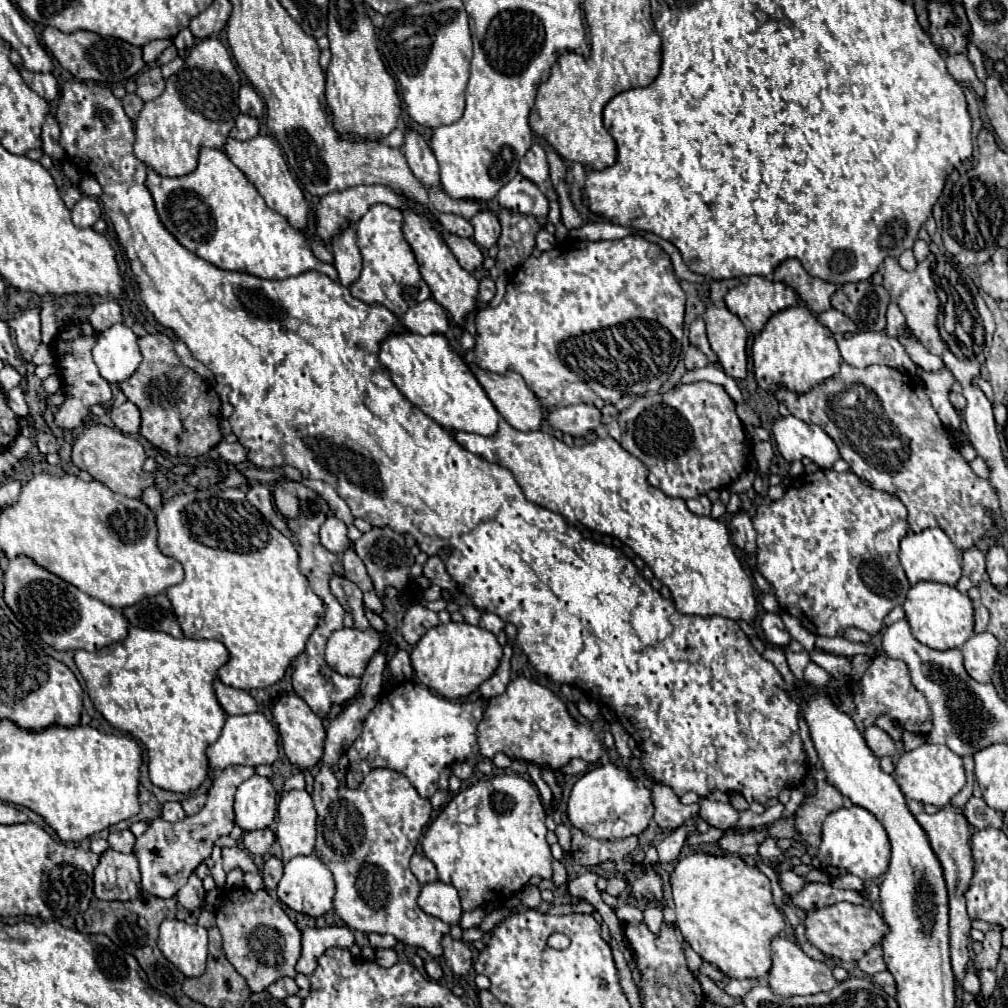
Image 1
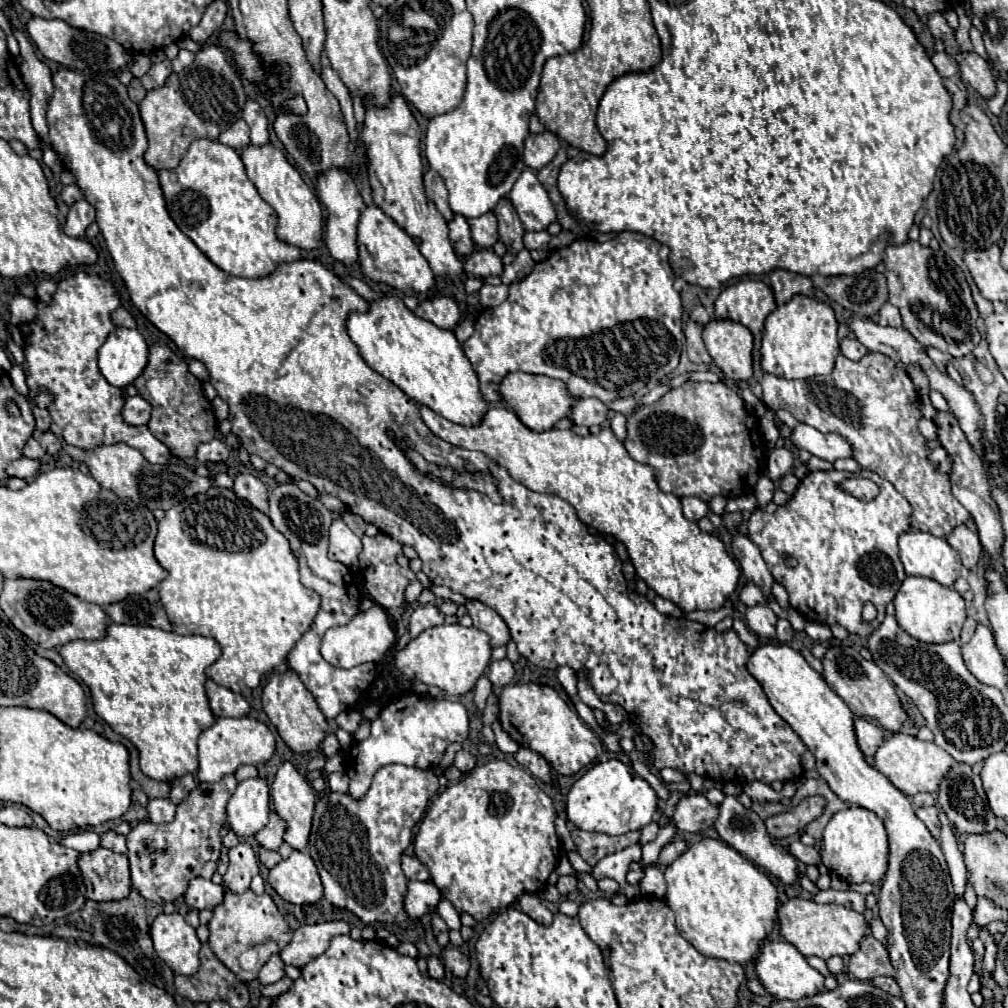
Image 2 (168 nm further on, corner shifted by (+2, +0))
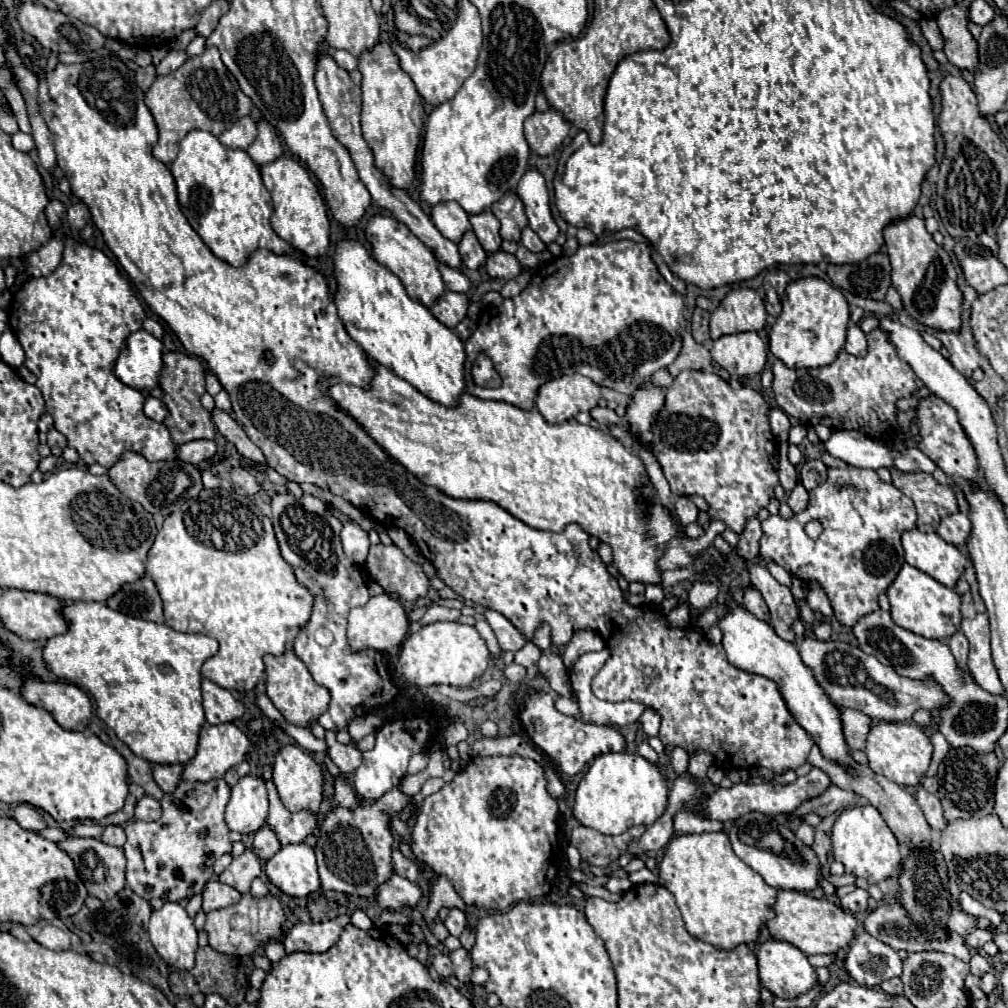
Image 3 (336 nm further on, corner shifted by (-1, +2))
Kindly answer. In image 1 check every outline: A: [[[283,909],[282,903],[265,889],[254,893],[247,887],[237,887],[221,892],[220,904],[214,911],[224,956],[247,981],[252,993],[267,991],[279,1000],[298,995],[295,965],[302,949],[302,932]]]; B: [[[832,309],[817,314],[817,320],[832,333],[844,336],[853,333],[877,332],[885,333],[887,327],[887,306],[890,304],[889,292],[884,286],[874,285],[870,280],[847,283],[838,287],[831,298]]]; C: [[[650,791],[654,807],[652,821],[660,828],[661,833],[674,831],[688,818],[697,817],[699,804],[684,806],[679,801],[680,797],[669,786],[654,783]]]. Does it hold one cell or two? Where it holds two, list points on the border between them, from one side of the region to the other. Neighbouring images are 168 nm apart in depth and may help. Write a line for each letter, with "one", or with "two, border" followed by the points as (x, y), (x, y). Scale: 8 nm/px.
A: two, border (293, 978), (281, 977), (276, 979), (266, 990)
B: two, border (832, 309), (838, 309), (842, 312), (854, 324), (857, 331)
C: one

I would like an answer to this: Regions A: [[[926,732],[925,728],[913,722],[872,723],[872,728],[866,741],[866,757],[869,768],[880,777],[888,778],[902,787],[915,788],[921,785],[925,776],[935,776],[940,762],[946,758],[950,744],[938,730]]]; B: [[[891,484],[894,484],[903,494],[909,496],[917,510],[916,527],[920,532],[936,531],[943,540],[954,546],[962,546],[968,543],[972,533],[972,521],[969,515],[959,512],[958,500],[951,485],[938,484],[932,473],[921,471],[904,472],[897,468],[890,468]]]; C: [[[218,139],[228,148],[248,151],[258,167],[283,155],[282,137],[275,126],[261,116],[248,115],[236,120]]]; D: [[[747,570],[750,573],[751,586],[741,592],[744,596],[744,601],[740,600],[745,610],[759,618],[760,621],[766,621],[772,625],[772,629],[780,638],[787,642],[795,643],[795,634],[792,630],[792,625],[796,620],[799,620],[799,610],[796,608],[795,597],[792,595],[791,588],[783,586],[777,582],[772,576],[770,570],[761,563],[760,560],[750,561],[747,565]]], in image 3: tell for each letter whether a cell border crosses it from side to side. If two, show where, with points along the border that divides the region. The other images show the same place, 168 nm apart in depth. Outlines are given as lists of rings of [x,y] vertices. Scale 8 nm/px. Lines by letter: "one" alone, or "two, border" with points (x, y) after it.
A: two, border (930, 734), (928, 737), (933, 747), (933, 753), (925, 773), (926, 775)
B: two, border (958, 512), (955, 511), (945, 516), (936, 526), (936, 530)
C: two, border (256, 118), (256, 135), (247, 150)
D: two, border (752, 587), (763, 598), (769, 610), (770, 622)

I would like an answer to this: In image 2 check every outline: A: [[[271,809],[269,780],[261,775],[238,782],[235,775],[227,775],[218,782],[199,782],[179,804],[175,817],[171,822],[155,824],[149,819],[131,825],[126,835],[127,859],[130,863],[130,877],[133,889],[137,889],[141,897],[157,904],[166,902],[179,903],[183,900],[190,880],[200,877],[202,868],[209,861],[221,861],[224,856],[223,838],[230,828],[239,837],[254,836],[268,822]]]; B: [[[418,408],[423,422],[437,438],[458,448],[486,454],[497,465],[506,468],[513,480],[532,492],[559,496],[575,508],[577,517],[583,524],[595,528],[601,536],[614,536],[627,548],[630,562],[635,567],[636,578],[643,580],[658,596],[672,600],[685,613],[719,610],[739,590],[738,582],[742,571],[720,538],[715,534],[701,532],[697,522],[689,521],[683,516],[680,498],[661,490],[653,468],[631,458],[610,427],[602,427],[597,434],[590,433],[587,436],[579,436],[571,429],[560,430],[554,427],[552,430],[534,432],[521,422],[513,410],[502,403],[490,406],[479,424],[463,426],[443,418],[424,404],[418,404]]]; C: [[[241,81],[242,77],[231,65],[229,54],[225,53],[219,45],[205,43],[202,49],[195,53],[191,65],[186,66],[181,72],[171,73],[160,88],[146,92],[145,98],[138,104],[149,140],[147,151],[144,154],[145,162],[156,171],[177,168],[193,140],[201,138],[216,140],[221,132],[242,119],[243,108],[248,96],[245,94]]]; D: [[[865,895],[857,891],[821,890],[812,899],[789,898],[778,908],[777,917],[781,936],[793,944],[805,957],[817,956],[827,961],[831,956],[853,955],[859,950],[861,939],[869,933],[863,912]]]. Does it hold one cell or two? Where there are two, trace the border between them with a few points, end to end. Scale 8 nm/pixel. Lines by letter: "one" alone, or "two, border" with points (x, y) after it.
A: two, border (238, 782), (226, 801), (225, 813), (229, 827)
B: one
C: one
D: two, border (812, 898), (818, 902), (844, 905), (862, 913)

